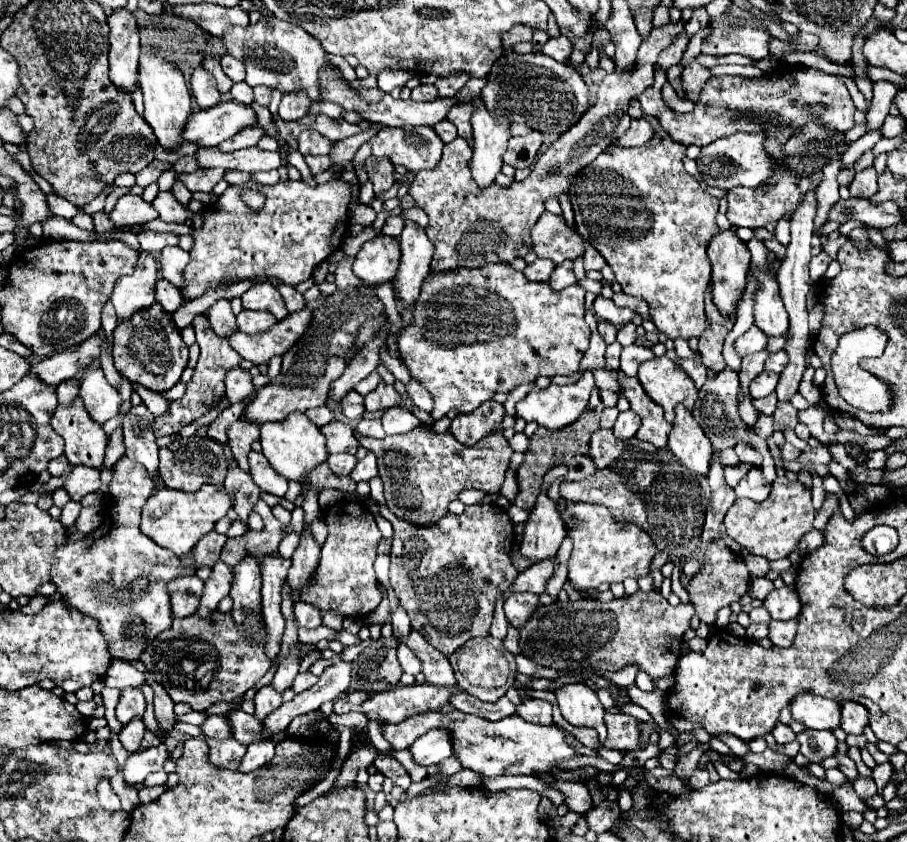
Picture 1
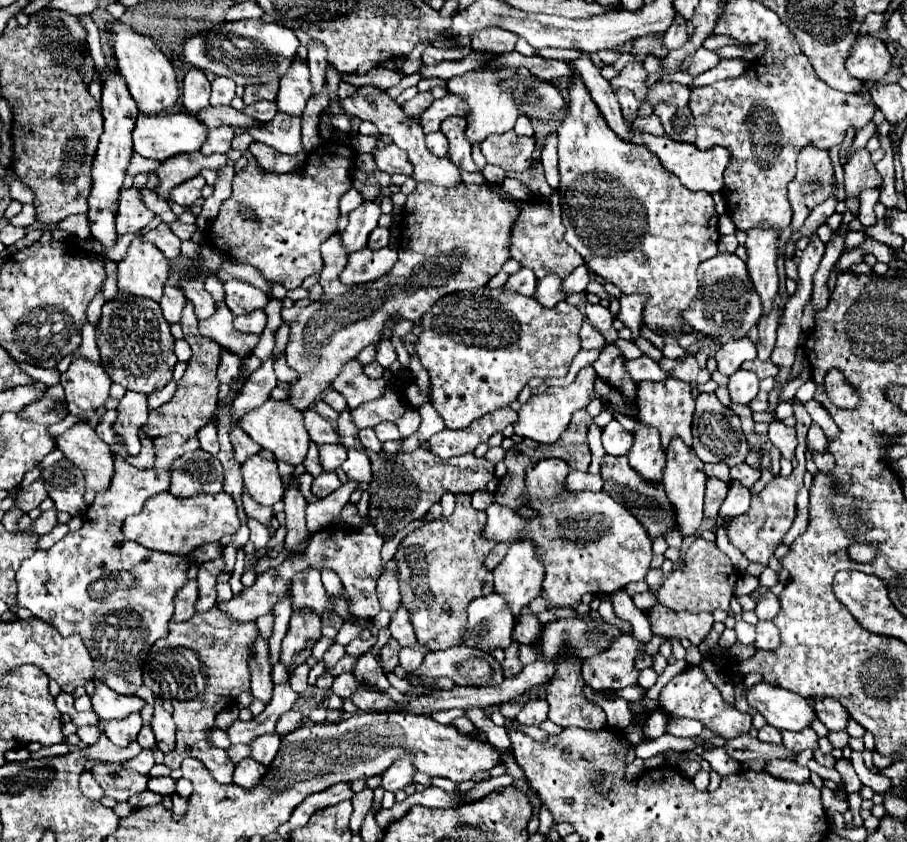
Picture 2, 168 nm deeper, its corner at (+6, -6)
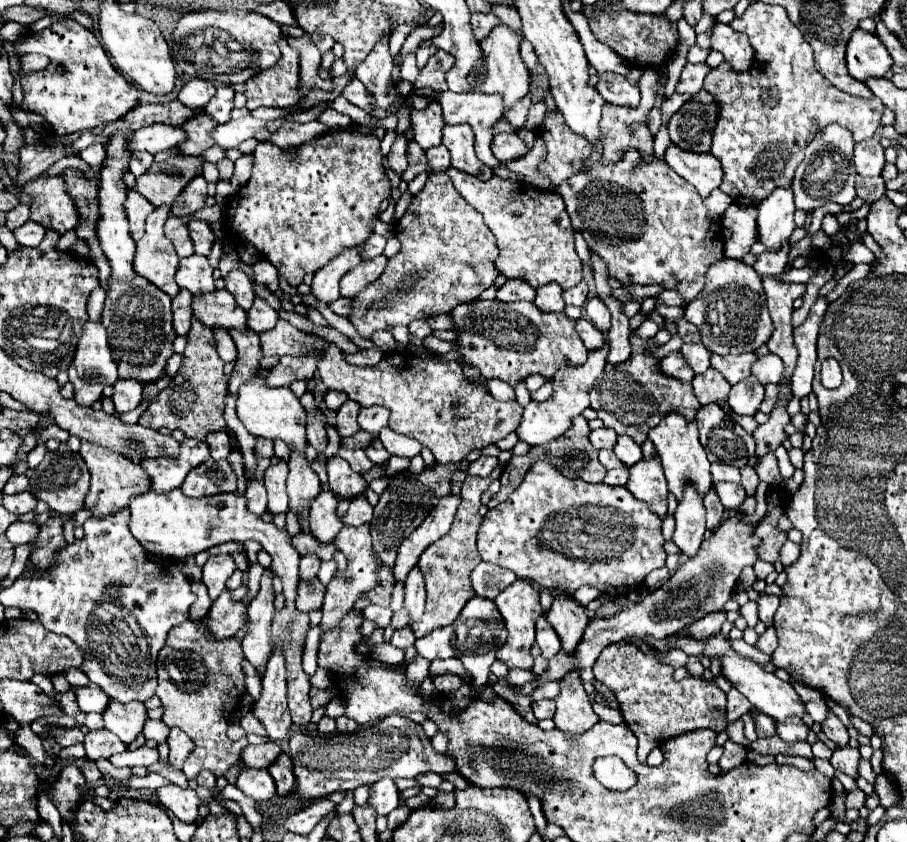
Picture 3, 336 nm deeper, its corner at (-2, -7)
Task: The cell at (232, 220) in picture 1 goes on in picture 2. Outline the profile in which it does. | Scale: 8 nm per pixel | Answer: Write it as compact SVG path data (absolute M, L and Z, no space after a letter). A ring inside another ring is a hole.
M324 142L316 150L312 150L306 158L306 168L302 168L300 174L272 174L258 168L256 160L248 160L248 166L234 174L232 184L232 196L222 202L218 216L208 226L208 240L212 246L216 246L220 252L230 254L232 258L254 266L260 270L260 274L268 282L278 282L284 288L292 290L302 286L304 278L322 270L322 256L320 256L320 244L328 240L332 234L338 232L338 200L342 194L352 186L350 178L350 166L354 164L356 154L348 146L338 146L334 142ZM246 204L252 206L258 214L258 220L246 220L238 206Z

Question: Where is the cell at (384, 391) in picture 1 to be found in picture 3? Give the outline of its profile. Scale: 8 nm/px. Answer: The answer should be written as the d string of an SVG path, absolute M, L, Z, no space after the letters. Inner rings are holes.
M362 407L360 415L358 415L358 425L364 431L378 433L388 425L388 415L390 415L390 411L384 407Z

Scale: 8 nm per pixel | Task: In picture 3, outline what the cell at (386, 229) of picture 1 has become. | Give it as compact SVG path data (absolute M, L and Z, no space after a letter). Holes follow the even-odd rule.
M372 235L372 239L368 239L364 243L364 259L372 259L376 255L382 255L386 247L386 239L382 235Z

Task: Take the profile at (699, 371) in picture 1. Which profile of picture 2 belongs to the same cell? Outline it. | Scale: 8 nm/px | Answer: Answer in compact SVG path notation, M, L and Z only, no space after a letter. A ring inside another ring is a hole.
M688 354L686 358L682 360L670 360L670 358L662 358L660 362L660 368L672 376L672 378L678 378L678 380L684 380L688 384L696 384L696 376L698 376L698 362L696 358L692 358L692 354Z

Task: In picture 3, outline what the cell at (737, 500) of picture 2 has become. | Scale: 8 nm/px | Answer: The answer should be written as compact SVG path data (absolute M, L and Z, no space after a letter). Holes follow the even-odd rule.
M716 481L716 483L714 483L714 489L716 489L718 497L720 497L720 503L722 503L722 505L724 505L728 511L738 509L738 507L742 505L744 497L746 497L746 493L744 493L742 485L738 485L738 483Z

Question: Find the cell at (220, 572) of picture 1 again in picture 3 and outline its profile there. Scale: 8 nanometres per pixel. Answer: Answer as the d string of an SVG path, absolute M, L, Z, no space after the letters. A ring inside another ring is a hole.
M214 555L202 567L202 581L208 587L212 601L226 589L228 577L234 573L236 565L230 555Z

